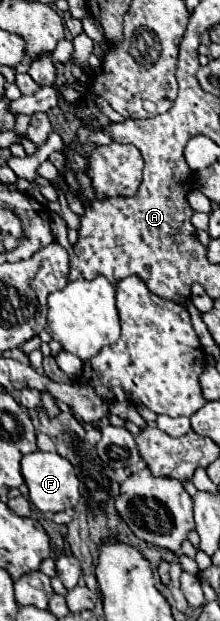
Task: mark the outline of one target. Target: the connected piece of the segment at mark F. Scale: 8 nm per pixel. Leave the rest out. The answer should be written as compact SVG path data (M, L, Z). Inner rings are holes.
M34 451L22 457L20 463L24 483L28 485L30 501L42 511L42 513L58 513L68 507L76 507L80 493L78 493L78 477L74 473L74 467L70 461L58 453L46 453L46 451Z

